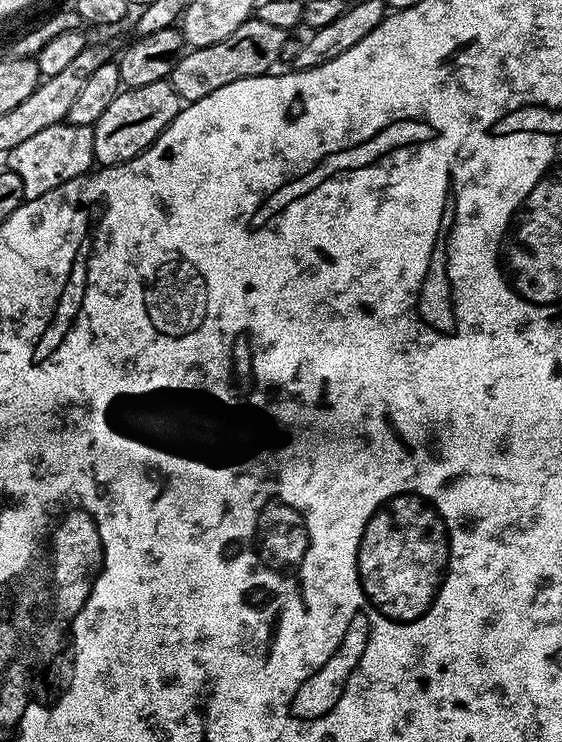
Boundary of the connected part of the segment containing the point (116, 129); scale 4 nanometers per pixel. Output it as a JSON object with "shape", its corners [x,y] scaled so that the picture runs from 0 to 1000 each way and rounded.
{"shape":[[[299,108],[265,111],[260,116],[244,119],[221,119],[203,132],[203,137],[189,143],[181,159],[174,159],[174,164],[162,171],[169,220],[178,224],[198,224],[237,216],[290,181],[295,170],[302,170],[302,164],[310,164],[322,144],[320,128]]]}

